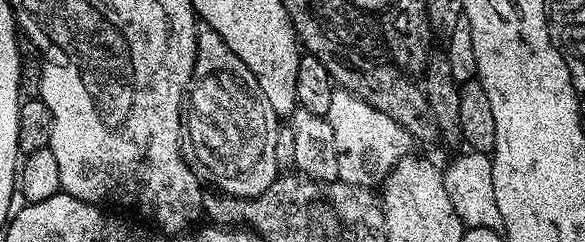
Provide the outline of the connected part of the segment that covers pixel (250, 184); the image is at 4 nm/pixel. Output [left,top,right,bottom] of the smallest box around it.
[185,28,281,198]

